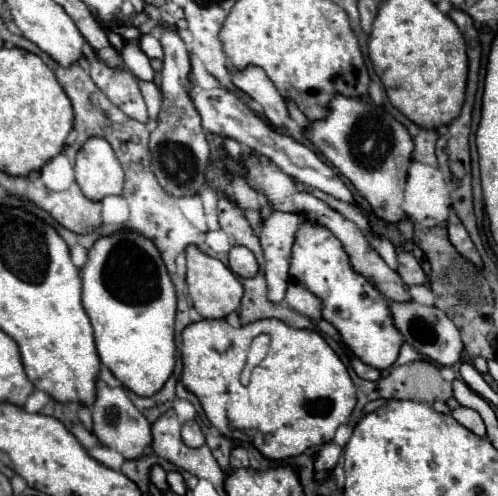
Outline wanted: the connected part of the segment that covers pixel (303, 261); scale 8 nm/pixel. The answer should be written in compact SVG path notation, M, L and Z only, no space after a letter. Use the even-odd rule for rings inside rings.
M302 221L296 231L296 239L290 255L290 279L304 283L312 295L324 303L322 319L336 327L342 339L342 347L348 355L358 357L362 363L384 371L398 359L404 339L396 325L392 323L390 301L376 291L376 285L364 275L352 271L348 263L348 253L342 243L326 227L316 227L316 223Z

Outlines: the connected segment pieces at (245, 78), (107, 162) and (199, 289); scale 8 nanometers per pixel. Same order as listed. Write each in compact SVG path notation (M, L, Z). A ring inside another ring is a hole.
M246 67L244 71L232 71L232 83L262 105L264 117L272 127L276 129L284 127L284 121L288 119L286 103L260 67Z
M90 137L76 155L76 183L86 199L102 201L108 195L122 195L124 171L112 147L102 137Z
M194 245L186 249L186 259L188 259L186 283L192 297L192 305L204 319L224 319L240 309L240 301L242 301L240 279L222 261L204 255Z

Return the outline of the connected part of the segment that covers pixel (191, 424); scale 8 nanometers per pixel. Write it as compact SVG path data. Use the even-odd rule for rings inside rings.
M186 421L182 425L182 439L188 447L202 447L204 445L204 435L202 435L196 421Z

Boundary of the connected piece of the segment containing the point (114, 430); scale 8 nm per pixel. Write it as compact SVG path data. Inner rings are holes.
M98 381L98 395L96 403L92 405L92 419L94 435L98 437L98 441L108 449L118 451L124 459L136 459L136 455L144 455L146 447L152 445L152 427L148 419L132 405L122 387L110 389L106 387L106 383Z

